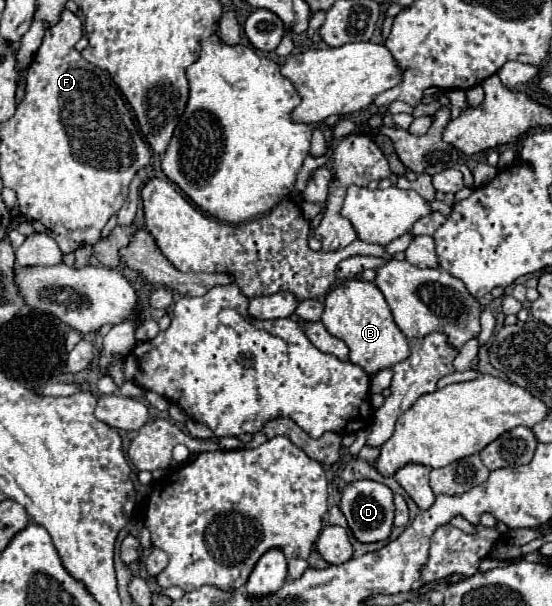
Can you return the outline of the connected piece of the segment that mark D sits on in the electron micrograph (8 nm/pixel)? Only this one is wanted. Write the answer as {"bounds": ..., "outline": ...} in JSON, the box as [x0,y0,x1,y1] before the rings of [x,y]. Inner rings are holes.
{"bounds":[340,480,394,542],"outline":[[[356,480],[342,490],[340,508],[348,520],[352,534],[360,542],[378,542],[378,540],[386,540],[390,536],[392,520],[394,520],[394,502],[392,500],[394,500],[392,490],[374,480]]]}

